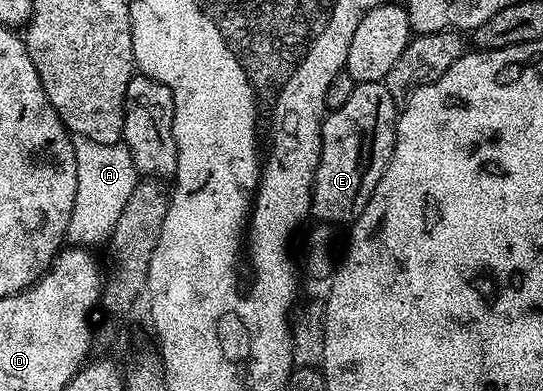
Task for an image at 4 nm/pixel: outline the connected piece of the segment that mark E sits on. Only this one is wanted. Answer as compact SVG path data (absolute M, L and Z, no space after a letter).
M387 82L358 83L354 93L350 93L346 105L329 110L324 122L320 124L320 160L316 166L316 179L312 182L311 214L319 222L329 225L345 223L351 225L366 209L366 201L374 193L382 173L392 156L396 140L396 120L398 118L398 101L390 97Z

